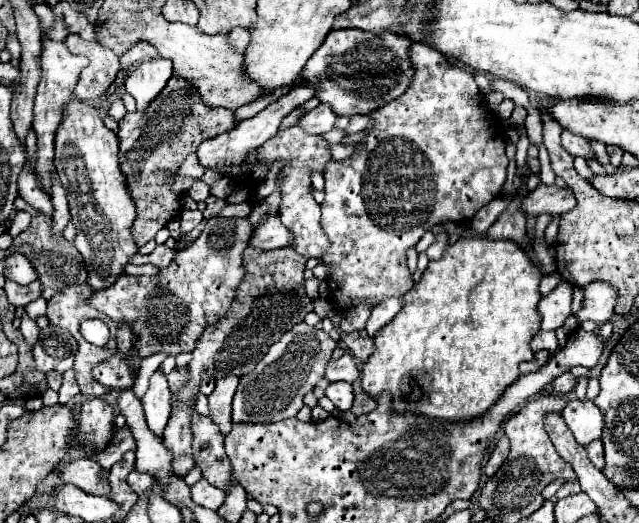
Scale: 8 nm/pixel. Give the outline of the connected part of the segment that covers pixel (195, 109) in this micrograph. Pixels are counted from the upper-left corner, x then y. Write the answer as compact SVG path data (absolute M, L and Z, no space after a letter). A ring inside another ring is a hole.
M172 77L164 91L150 103L146 111L126 113L126 117L118 123L118 139L120 139L120 163L124 163L124 173L128 187L132 191L132 199L138 209L138 217L134 223L134 239L138 245L146 245L154 239L154 235L174 217L180 215L180 197L196 179L182 179L176 171L186 159L186 155L194 153L198 145L218 133L226 133L234 129L234 115L228 109L206 109L194 87L186 83L186 79ZM174 177L174 185L168 187L166 179Z

